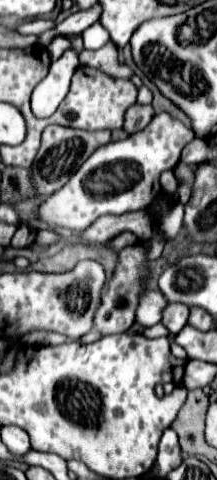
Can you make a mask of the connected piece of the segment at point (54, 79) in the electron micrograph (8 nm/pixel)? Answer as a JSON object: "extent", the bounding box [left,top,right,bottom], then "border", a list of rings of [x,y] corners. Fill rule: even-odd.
{"extent":[41,48,79,116],"border":[[[73,48],[65,50],[61,58],[51,62],[51,70],[47,78],[41,82],[41,114],[51,116],[57,110],[61,100],[67,96],[69,82],[77,66],[79,66],[79,60]]]}

